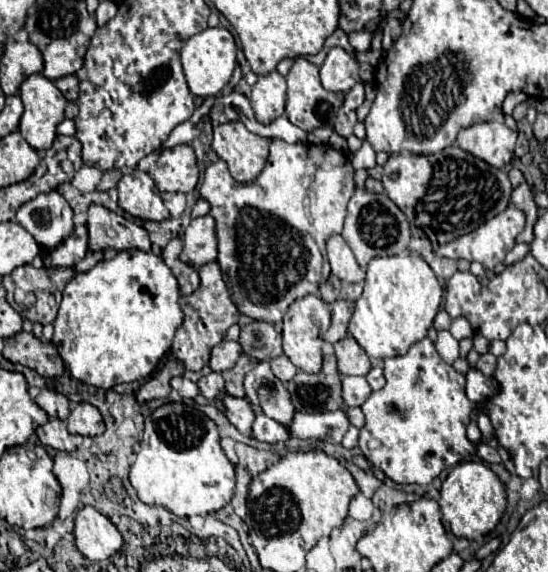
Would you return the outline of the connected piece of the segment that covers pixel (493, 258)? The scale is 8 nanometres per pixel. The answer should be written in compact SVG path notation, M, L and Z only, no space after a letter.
M510 204L504 212L496 214L492 220L484 222L484 224L478 226L474 232L464 234L464 236L452 240L450 244L442 246L442 250L446 252L446 258L454 258L454 260L464 258L464 260L468 260L468 262L480 262L480 264L484 266L484 270L490 272L490 270L494 270L496 264L504 262L506 252L512 250L514 240L516 240L516 236L522 232L522 228L524 228L524 214Z

